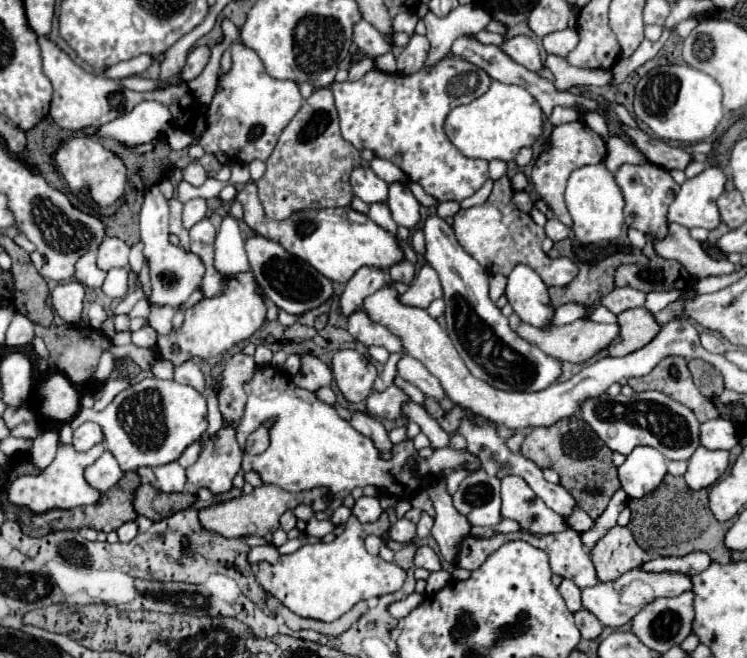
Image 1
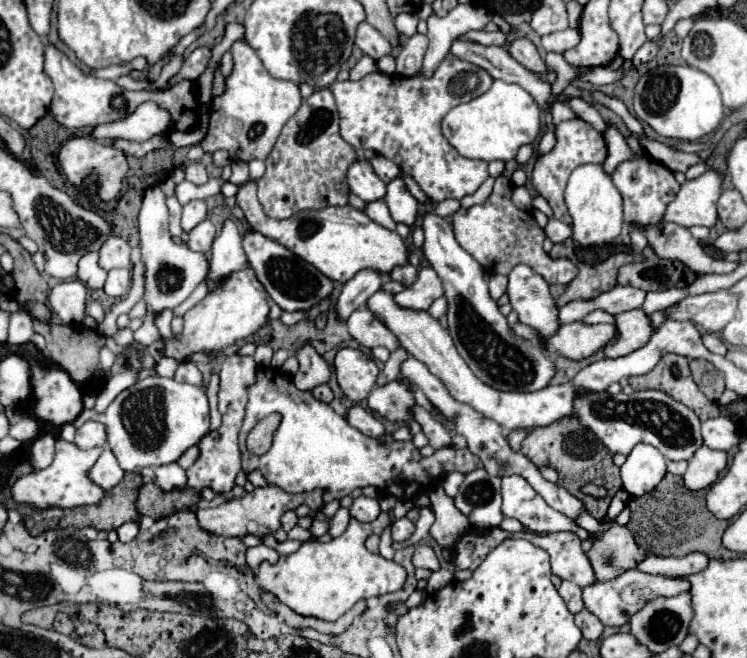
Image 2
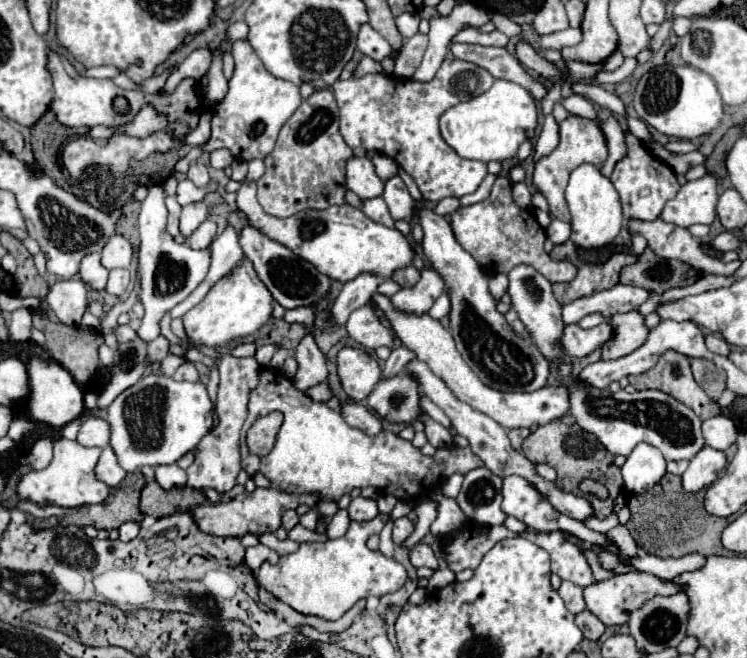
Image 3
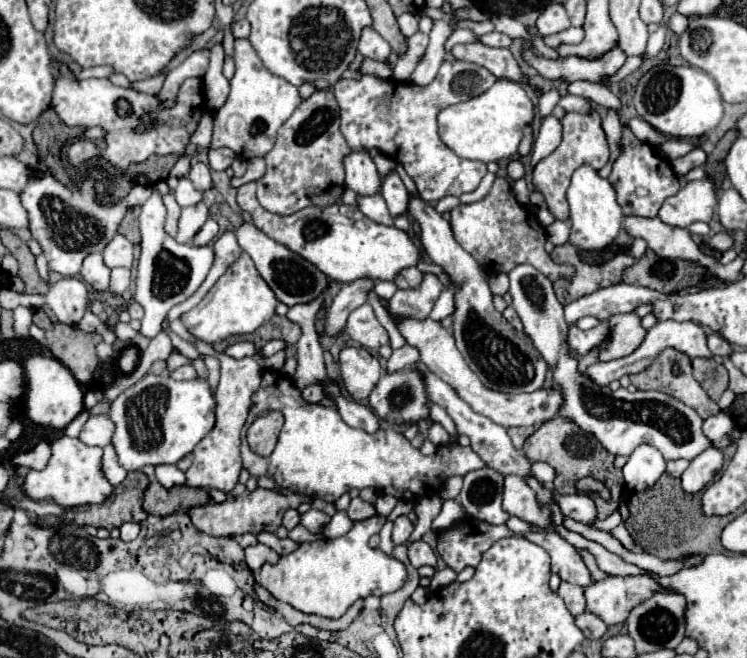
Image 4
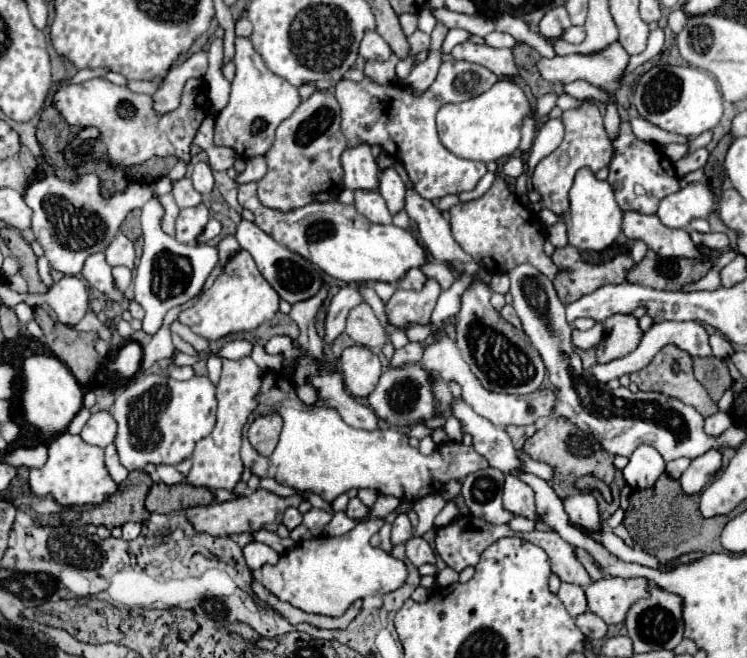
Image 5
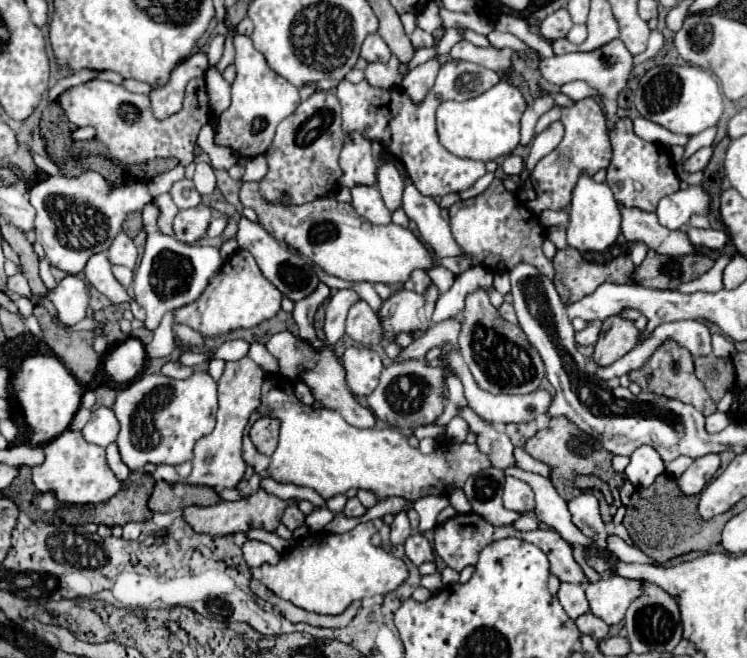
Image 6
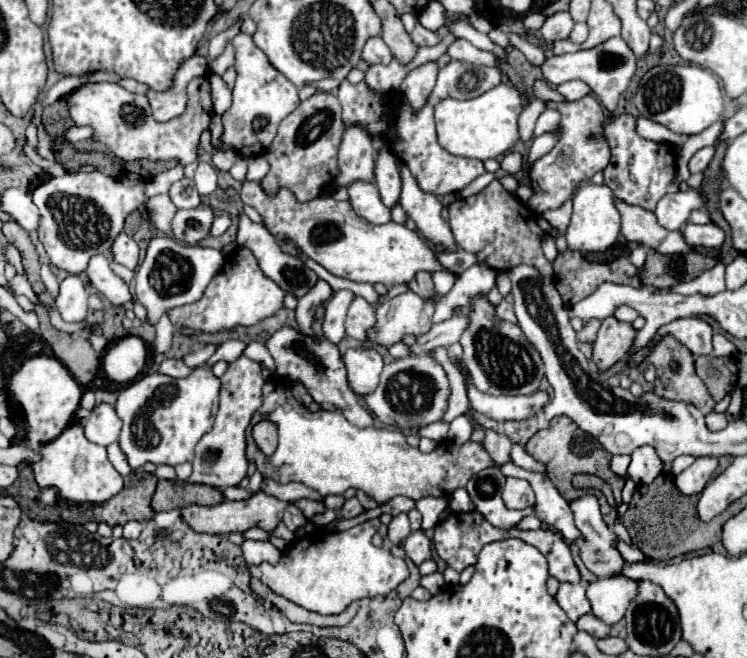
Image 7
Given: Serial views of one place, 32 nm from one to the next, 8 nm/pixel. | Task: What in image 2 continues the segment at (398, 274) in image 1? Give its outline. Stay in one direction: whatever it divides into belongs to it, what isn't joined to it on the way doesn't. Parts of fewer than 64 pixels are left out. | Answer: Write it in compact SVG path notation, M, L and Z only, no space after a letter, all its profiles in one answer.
M406 264L406 266L398 266L392 270L390 278L404 284L404 286L412 286L416 282L416 276L418 276L418 270L412 266L412 264Z

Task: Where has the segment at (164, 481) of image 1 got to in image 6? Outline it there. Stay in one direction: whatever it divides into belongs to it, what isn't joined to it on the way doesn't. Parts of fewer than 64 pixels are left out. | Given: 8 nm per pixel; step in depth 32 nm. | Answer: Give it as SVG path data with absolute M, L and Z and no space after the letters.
M166 464L156 466L154 476L156 476L156 478L160 478L160 480L166 480L166 482L170 482L170 484L174 484L174 482L178 482L178 480L180 480L180 478L178 478L178 474L176 474L176 470L174 470L174 466L166 466Z

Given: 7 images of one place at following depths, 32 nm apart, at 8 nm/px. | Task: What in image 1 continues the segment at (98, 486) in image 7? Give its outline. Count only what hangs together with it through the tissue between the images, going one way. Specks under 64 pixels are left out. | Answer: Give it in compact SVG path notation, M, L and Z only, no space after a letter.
M60 444L54 462L42 470L36 476L20 476L10 488L8 488L8 498L12 504L16 506L26 506L32 512L46 512L52 508L76 508L76 506L86 506L86 504L96 504L96 500L100 500L100 492L96 492L96 488L92 488L86 480L84 480L84 470L94 464L102 452L104 452L104 444L96 444L94 448L90 448L88 452L76 452L72 448L72 444Z

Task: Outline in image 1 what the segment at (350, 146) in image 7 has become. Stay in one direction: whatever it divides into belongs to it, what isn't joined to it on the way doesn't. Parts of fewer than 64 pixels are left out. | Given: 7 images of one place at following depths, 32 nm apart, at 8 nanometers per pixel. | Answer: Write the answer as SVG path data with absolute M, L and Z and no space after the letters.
M362 162L360 166L356 166L352 170L352 174L350 174L350 186L352 186L354 194L358 198L362 198L366 204L386 202L388 184L384 180L380 180L366 162Z

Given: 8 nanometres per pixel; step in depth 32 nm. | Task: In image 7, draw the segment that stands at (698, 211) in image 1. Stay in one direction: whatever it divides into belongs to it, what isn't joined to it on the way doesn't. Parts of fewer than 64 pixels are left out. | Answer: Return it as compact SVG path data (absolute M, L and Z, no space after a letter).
M690 188L688 192L674 192L660 198L654 214L666 230L680 230L684 222L690 218L690 212L702 206L704 206L704 196L698 190Z

